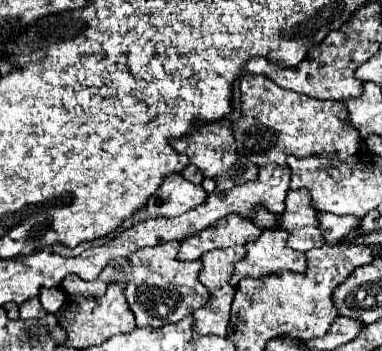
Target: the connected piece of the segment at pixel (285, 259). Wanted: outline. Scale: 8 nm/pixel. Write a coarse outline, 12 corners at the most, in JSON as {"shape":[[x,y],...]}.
{"shape":[[265,229],[247,243],[231,277],[303,273],[305,255],[287,247],[287,231]]}

